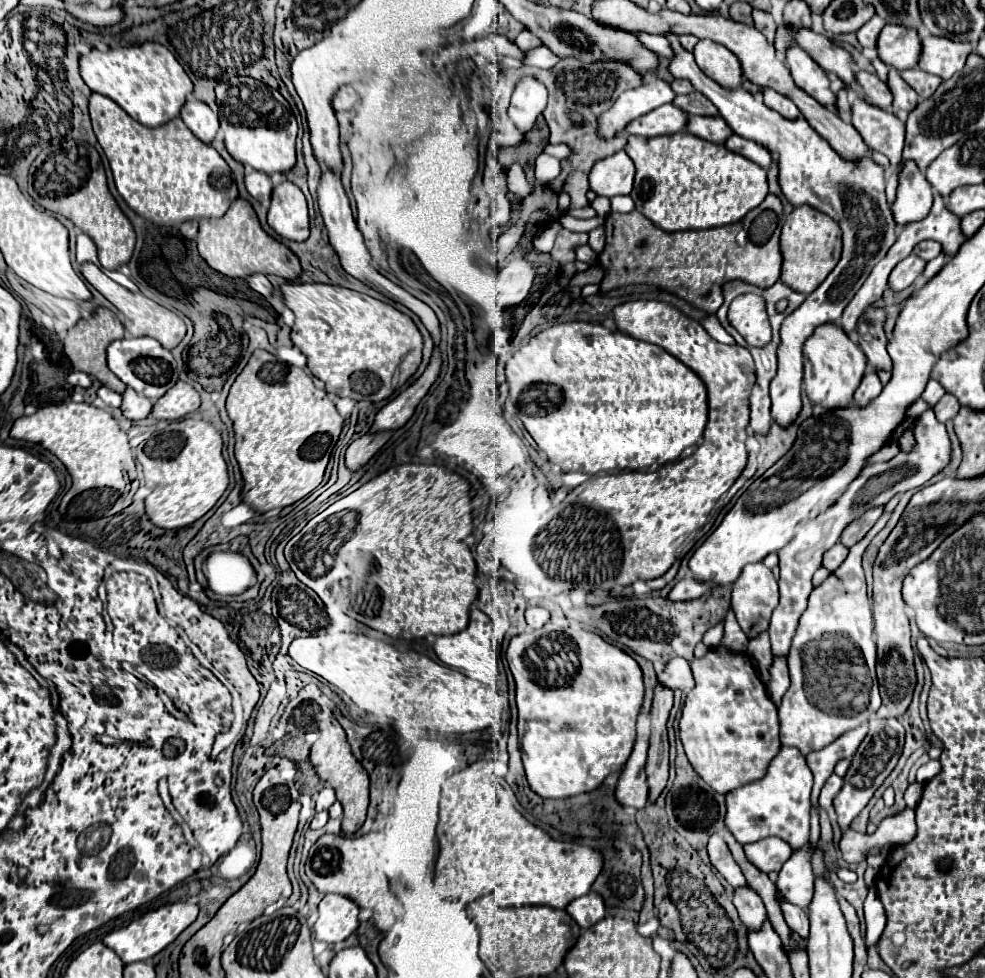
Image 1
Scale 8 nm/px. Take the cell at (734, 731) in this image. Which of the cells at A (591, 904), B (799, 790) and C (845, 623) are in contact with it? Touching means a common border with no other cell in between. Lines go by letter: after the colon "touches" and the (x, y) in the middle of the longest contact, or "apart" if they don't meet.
A: apart
B: touches (757, 778)
C: touches (778, 726)

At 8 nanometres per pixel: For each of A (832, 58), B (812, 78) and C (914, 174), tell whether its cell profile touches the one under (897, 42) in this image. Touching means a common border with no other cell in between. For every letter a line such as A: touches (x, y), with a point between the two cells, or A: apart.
A: apart
B: apart
C: apart

